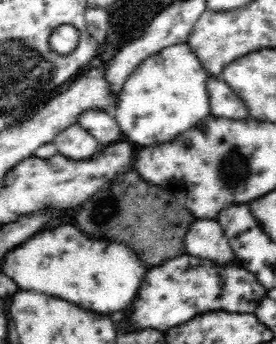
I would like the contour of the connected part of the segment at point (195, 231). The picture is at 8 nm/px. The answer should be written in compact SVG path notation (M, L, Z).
M197 219L185 235L185 253L214 264L234 264L235 253L218 220Z

